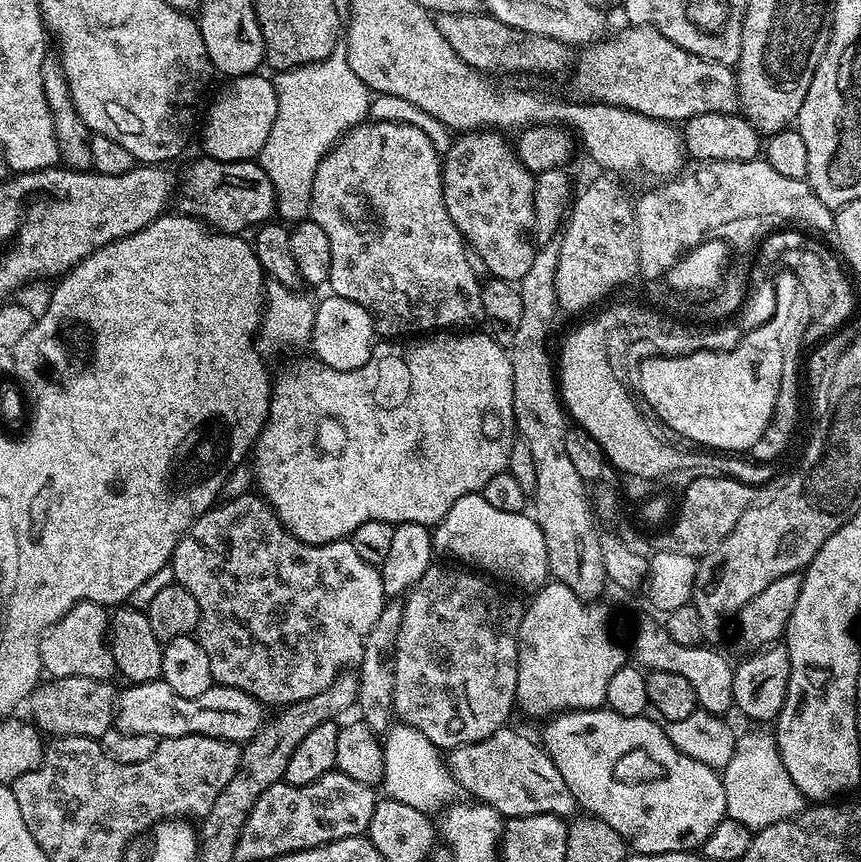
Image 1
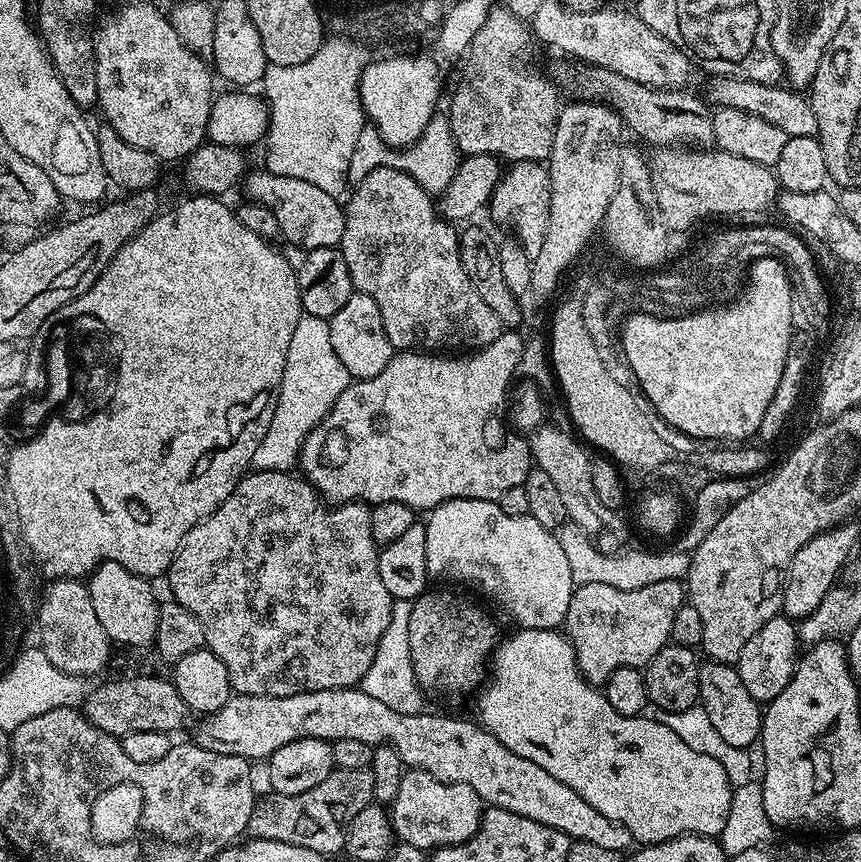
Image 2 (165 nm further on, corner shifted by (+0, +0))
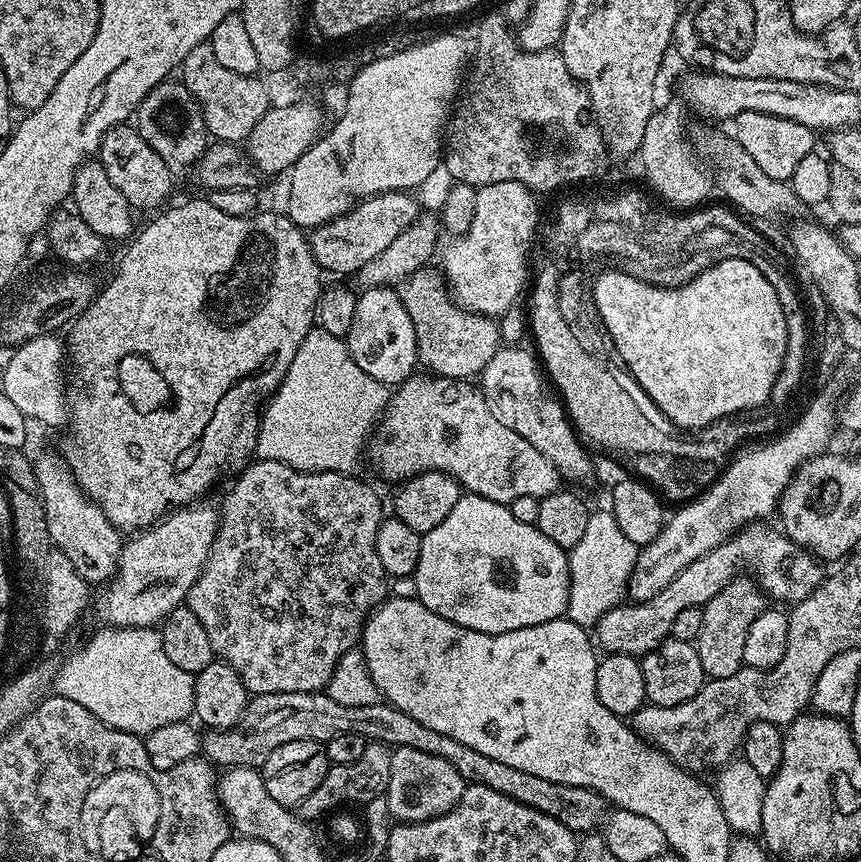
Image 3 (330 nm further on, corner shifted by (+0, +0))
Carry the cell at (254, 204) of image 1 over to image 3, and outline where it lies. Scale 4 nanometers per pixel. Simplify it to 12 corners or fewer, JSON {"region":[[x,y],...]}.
{"region":[[407,191],[377,192],[311,229],[340,278],[378,258],[421,215]]}

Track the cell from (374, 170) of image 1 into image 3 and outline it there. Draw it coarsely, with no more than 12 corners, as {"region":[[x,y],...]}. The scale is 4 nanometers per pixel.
{"region":[[441,273],[402,284],[429,373],[471,381],[502,346],[491,316],[467,312]]}

